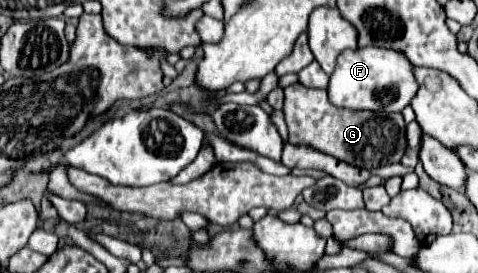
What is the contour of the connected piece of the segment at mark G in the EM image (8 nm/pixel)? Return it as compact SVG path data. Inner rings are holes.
M294 83L284 89L284 119L288 125L290 143L312 145L326 155L368 171L390 163L400 163L408 147L402 113L382 115L382 111L338 109L328 101L324 89L304 87L302 83Z

